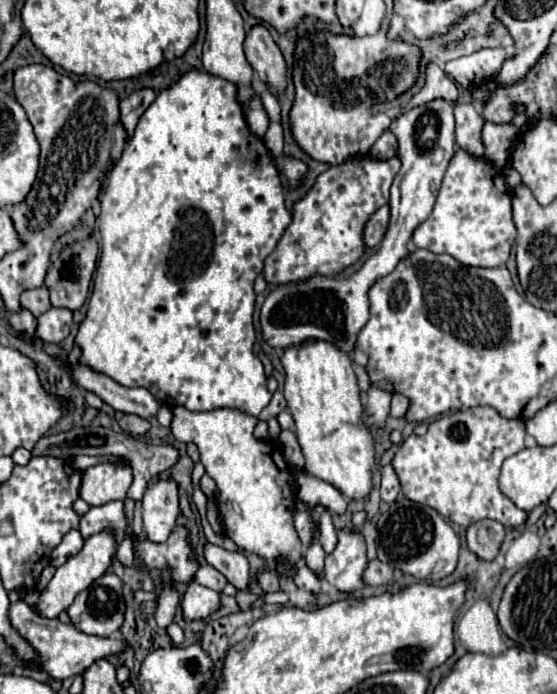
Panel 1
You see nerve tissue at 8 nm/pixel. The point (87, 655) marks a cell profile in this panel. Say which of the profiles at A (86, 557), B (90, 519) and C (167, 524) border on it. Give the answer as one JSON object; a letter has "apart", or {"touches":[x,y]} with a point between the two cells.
{"A":{"touches":[44,616]},"B":"apart","C":"apart"}

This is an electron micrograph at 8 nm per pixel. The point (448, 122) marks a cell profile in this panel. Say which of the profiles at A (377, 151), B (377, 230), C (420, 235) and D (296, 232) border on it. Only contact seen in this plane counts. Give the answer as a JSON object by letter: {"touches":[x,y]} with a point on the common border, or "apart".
{"A":{"touches":[396,140]},"B":{"touches":[386,227]},"C":{"touches":[435,198]},"D":{"touches":[308,276]}}

